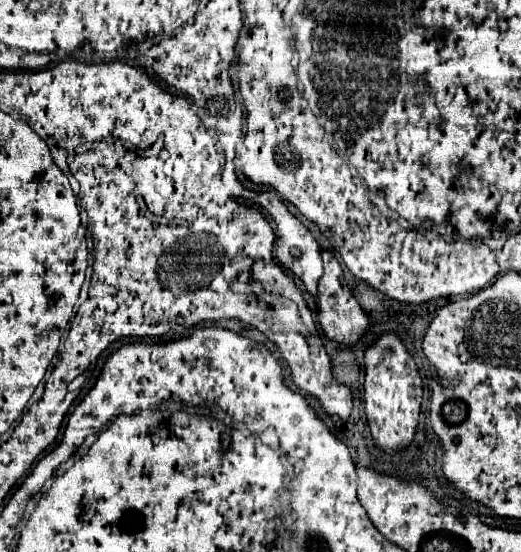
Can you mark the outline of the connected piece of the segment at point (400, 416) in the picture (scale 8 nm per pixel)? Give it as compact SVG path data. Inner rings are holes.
M386 332L378 336L374 344L366 346L364 366L364 406L370 432L382 450L400 450L412 442L412 436L418 426L422 404L422 376L418 372L418 366L396 332Z

